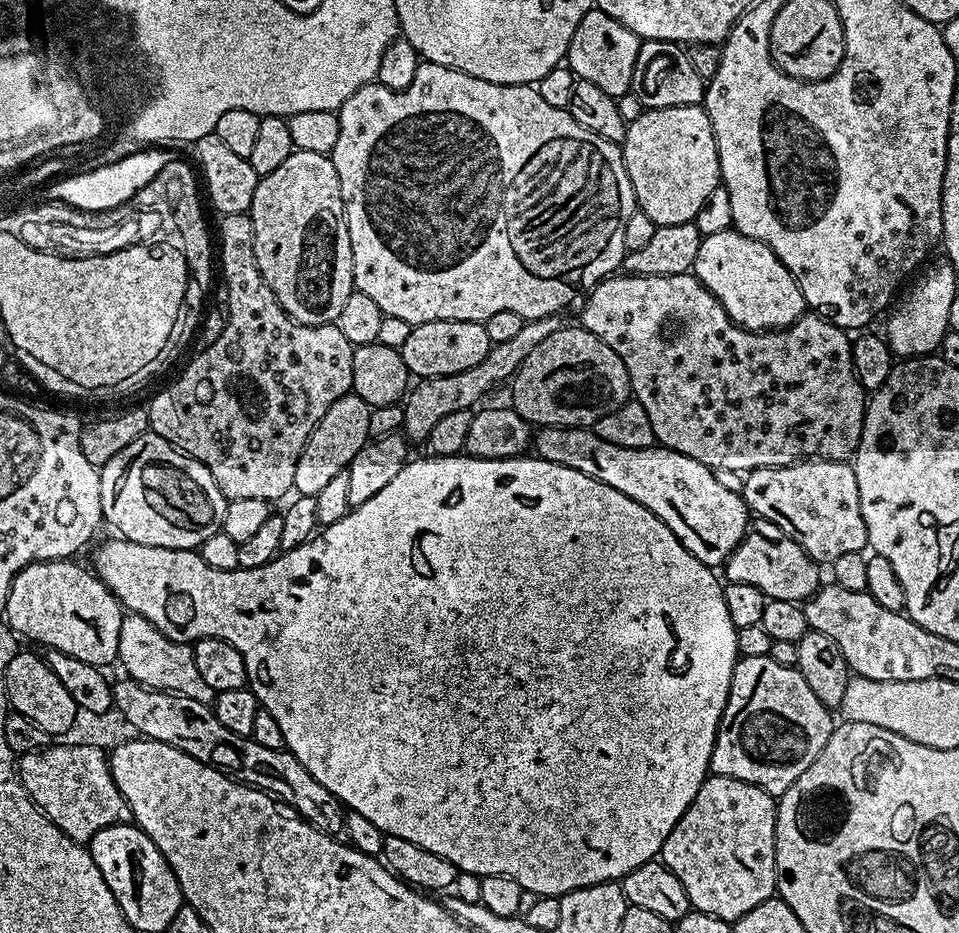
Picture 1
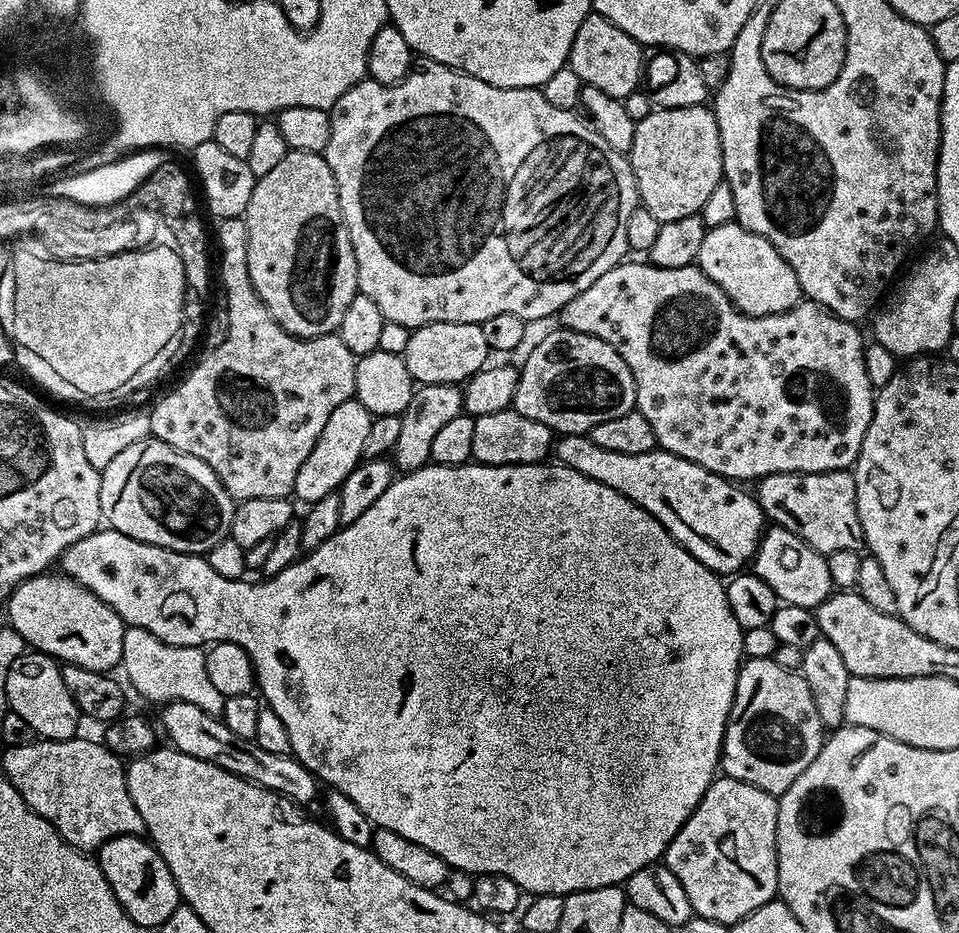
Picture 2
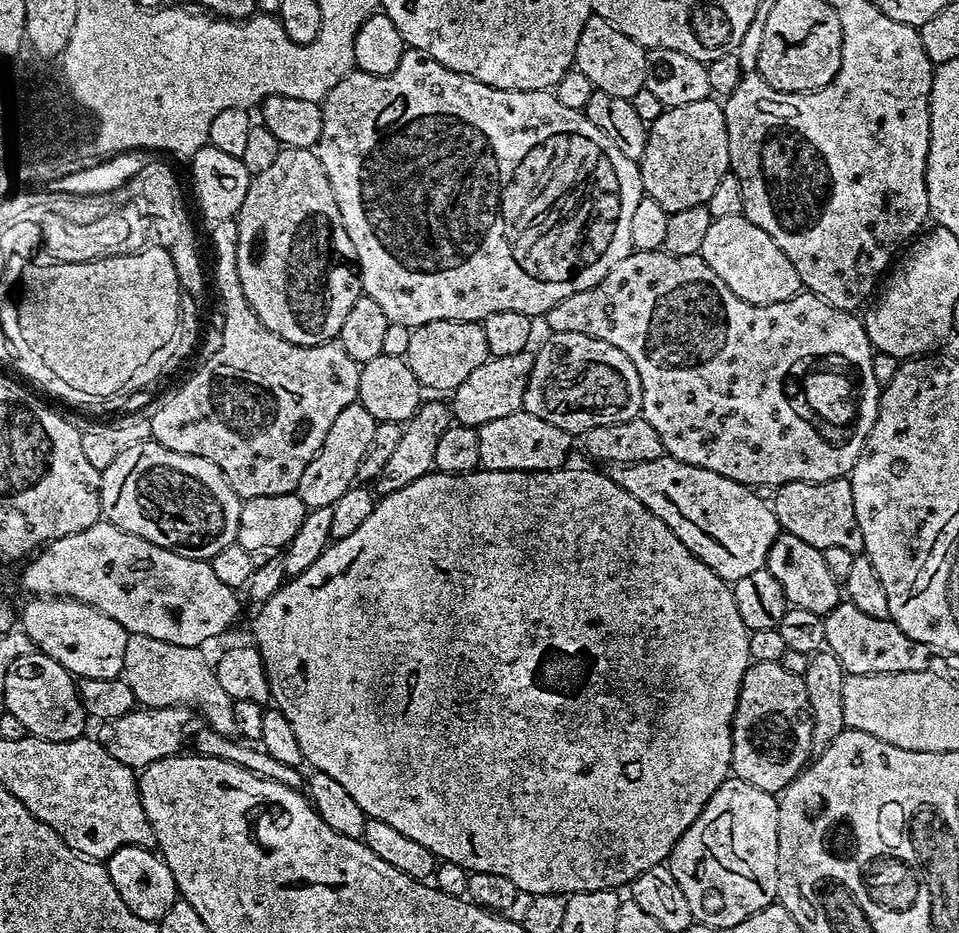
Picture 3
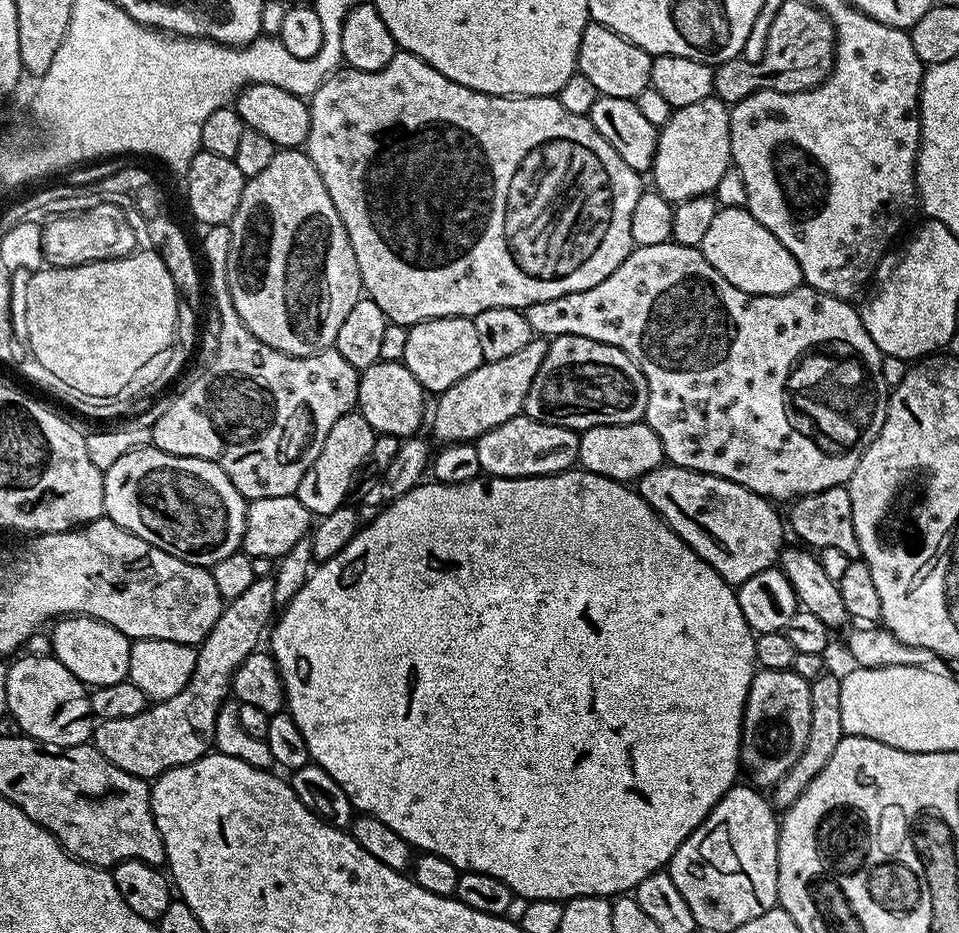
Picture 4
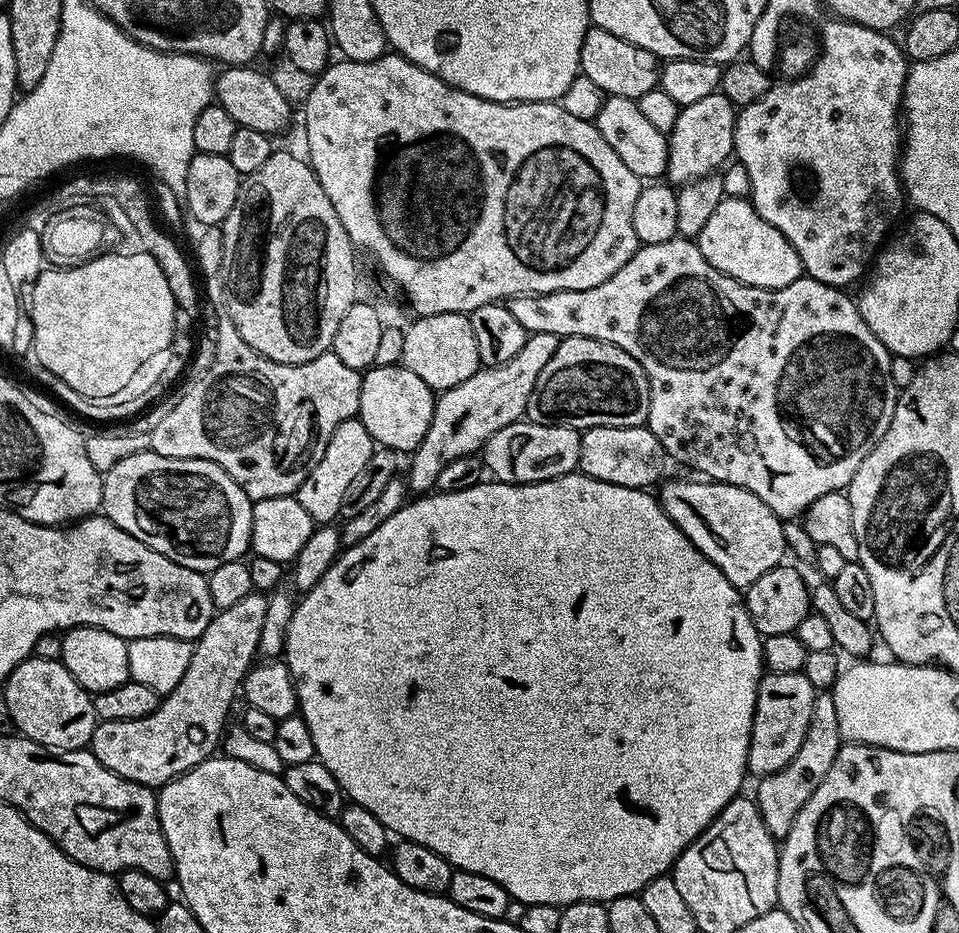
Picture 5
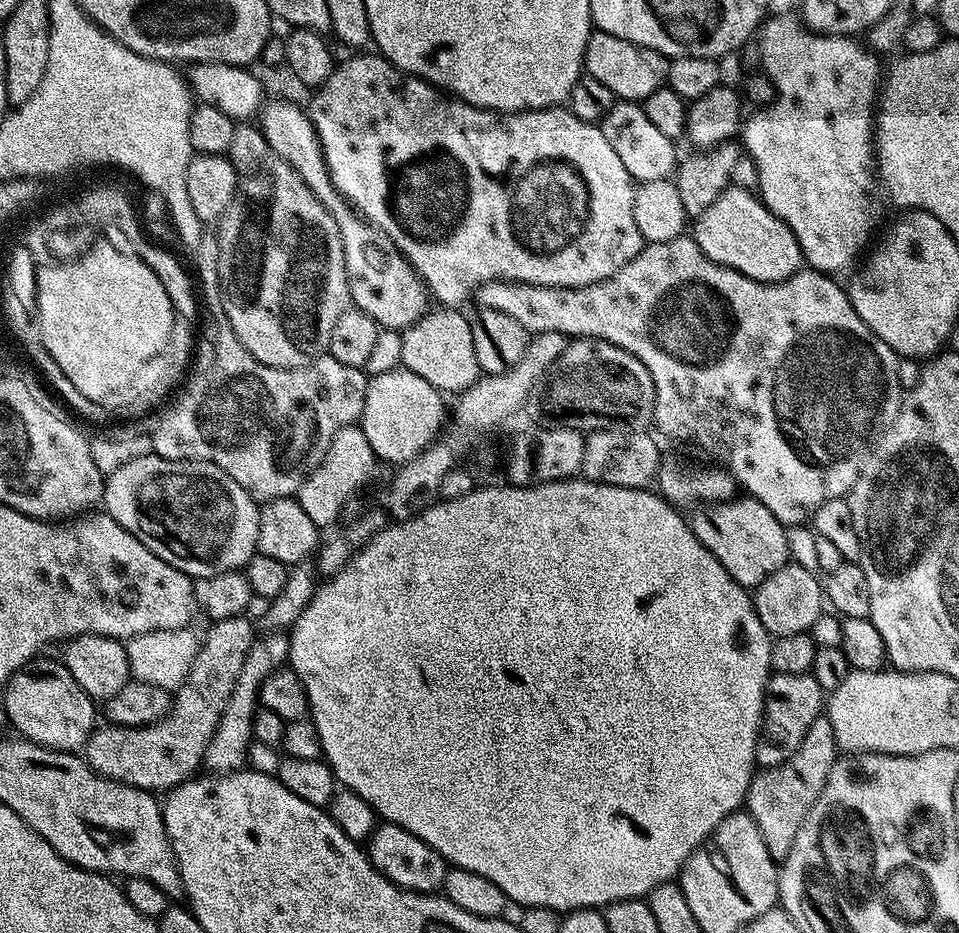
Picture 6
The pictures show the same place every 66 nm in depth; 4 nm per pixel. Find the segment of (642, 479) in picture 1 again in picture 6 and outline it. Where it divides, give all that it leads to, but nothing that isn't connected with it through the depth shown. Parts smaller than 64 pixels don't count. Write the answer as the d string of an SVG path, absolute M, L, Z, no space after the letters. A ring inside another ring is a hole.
M751 498L743 499L721 500L718 504L697 507L693 511L696 513L690 516L690 523L698 542L702 542L702 546L706 546L706 550L710 550L710 554L714 554L714 558L718 558L722 566L726 566L726 574L730 574L730 578L734 578L734 582L738 582L744 588L754 590L767 576L774 574L774 570L789 563L788 536L784 533L787 532L785 525L780 524L778 518L774 518L774 514L770 514L770 510L762 506L762 502Z

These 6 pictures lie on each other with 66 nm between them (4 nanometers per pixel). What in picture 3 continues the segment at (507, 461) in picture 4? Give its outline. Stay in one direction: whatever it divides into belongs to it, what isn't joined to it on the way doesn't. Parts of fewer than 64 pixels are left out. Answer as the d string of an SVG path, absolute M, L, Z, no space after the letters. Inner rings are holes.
M523 410L481 424L477 432L480 468L488 472L542 472L563 467L574 440L571 433Z

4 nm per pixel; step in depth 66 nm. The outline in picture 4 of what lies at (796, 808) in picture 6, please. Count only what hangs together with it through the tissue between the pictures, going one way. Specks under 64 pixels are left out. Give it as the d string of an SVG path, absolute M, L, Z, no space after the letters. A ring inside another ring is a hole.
M826 670L818 678L810 681L810 738L806 738L806 746L798 762L794 762L794 766L790 766L790 770L786 770L786 774L782 774L780 781L771 789L770 803L773 809L787 810L800 797L802 790L810 786L818 770L822 770L822 766L830 762L838 742L842 742L843 737L840 676L832 673L832 670Z

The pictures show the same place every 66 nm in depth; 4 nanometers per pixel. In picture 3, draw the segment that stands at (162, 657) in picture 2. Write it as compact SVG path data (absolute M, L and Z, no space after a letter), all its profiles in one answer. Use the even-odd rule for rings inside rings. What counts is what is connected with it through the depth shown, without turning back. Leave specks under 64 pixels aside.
M129 635L122 678L134 690L137 705L146 708L178 708L187 706L204 712L203 723L218 734L235 737L234 700L218 686L213 665L204 657L203 647L174 646L158 638Z

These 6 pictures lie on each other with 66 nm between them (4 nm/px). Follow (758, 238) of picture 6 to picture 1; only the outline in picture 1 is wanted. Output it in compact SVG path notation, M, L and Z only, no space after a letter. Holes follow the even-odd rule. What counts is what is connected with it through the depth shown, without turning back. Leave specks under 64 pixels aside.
M735 230L703 237L698 246L698 258L694 258L691 271L696 279L714 294L716 301L724 307L729 318L740 328L751 332L771 332L788 328L799 316L805 315L806 305L802 298L802 290L790 274L790 270L786 270L783 262L776 257L774 250Z

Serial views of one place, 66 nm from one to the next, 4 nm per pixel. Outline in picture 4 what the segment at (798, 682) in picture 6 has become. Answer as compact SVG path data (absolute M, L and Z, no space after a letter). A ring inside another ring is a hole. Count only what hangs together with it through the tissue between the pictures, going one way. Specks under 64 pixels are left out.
M782 670L757 671L752 677L752 685L744 703L744 721L740 727L740 762L743 771L745 773L748 771L749 778L747 779L756 786L764 786L760 784L775 786L782 778L782 774L786 774L786 770L790 770L790 766L798 762L806 746L806 738L810 738L809 681L798 678L798 674L791 670L786 672Z

